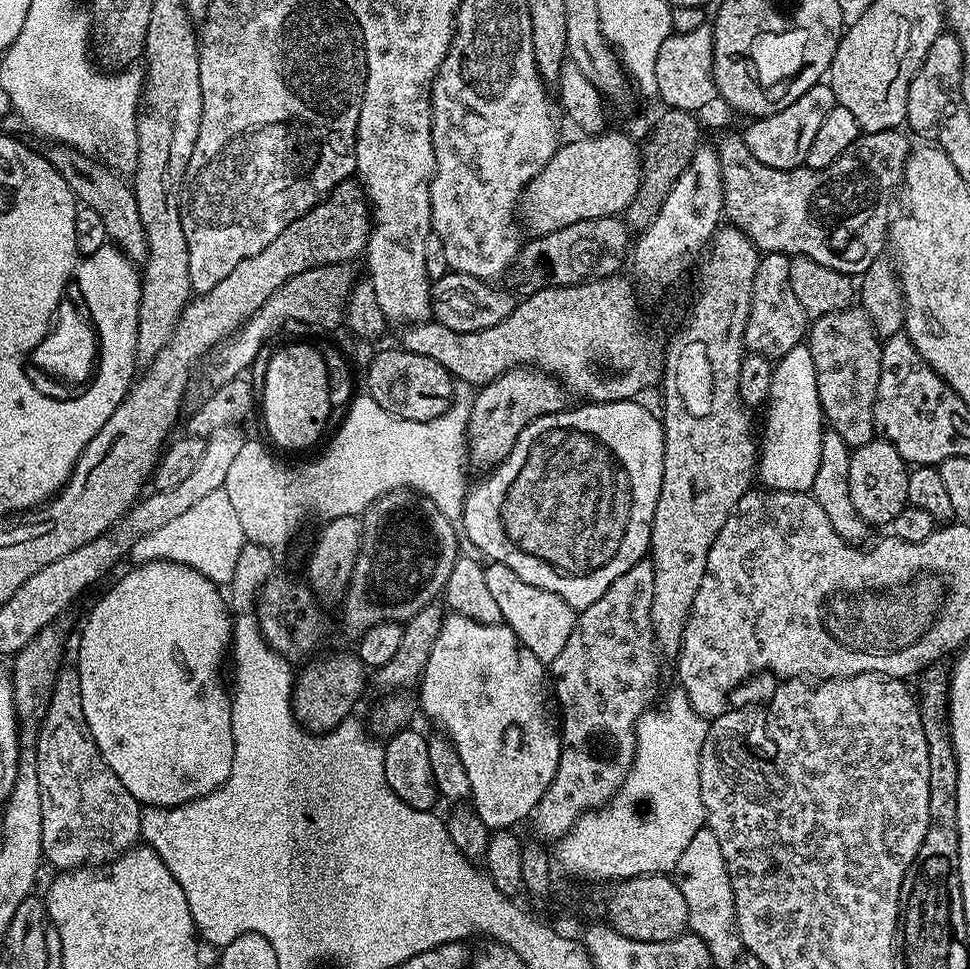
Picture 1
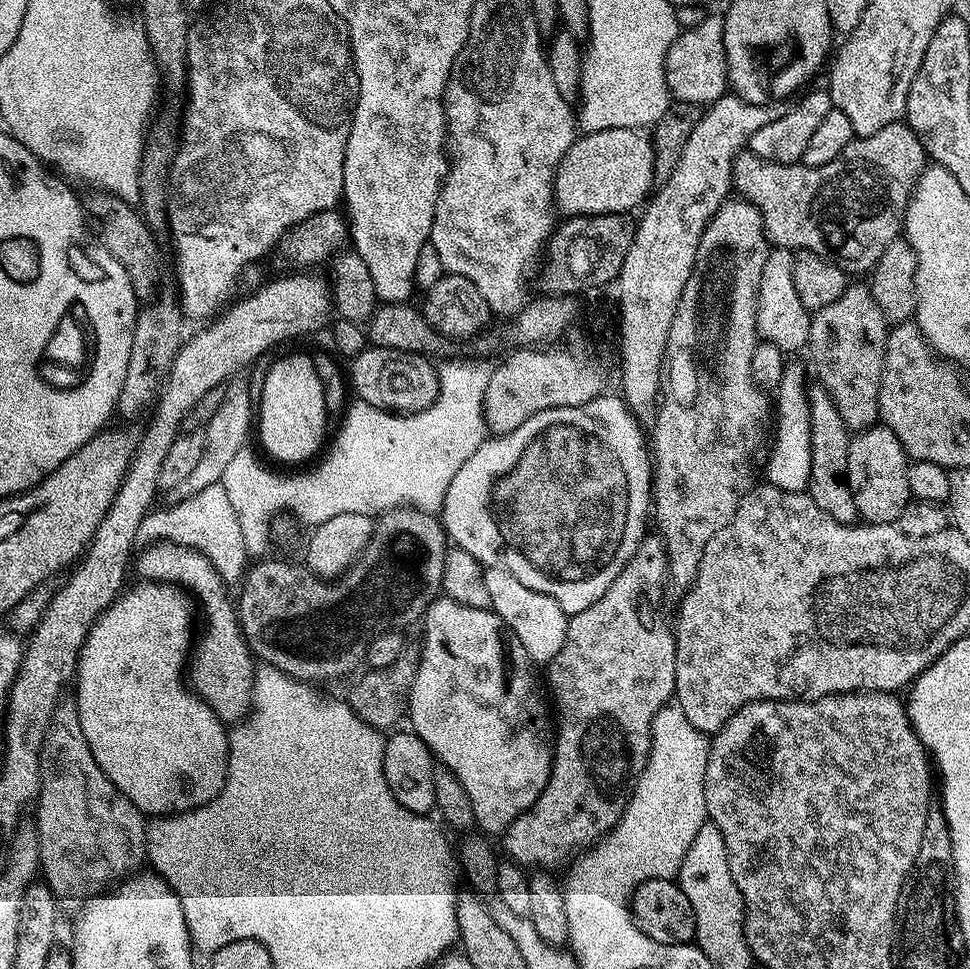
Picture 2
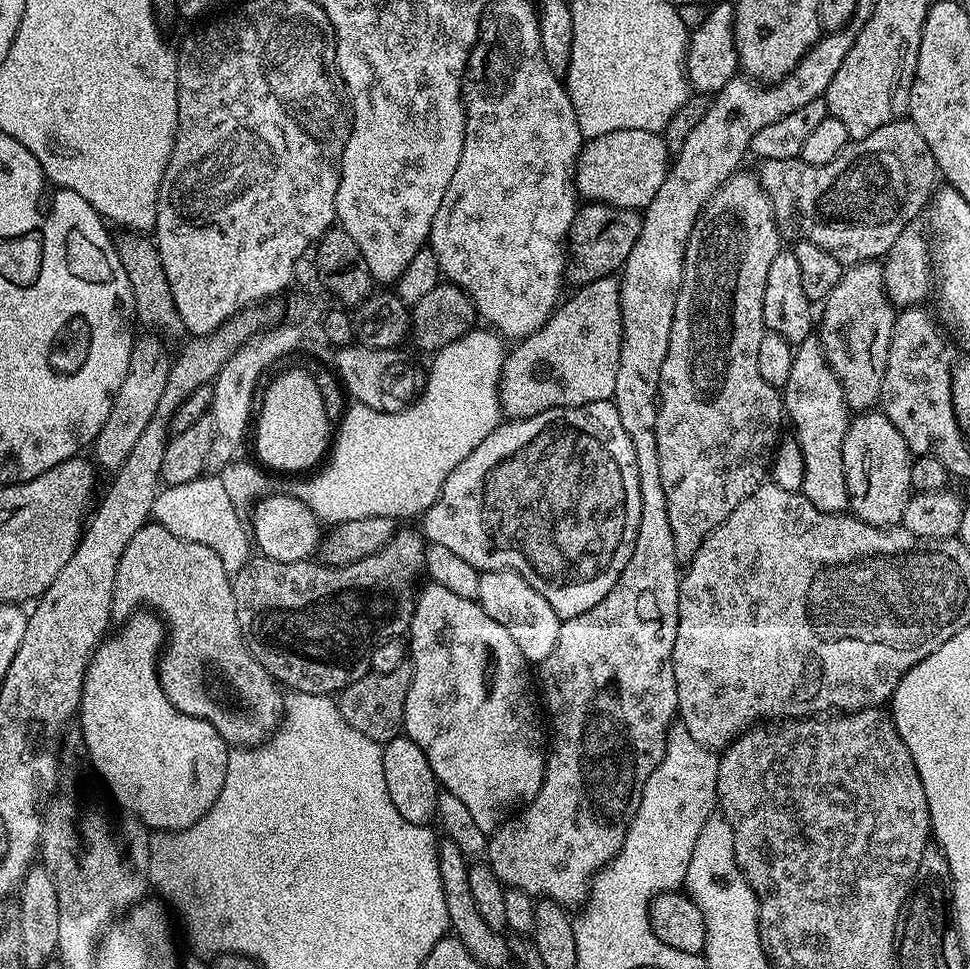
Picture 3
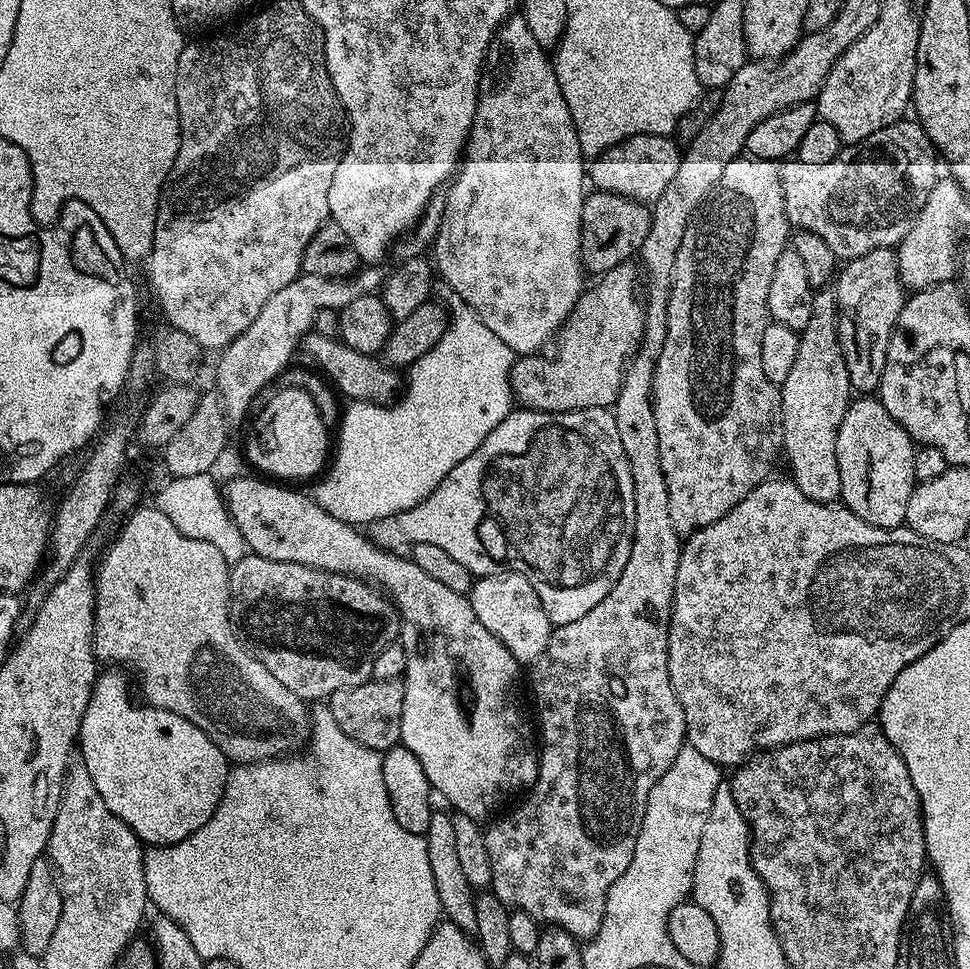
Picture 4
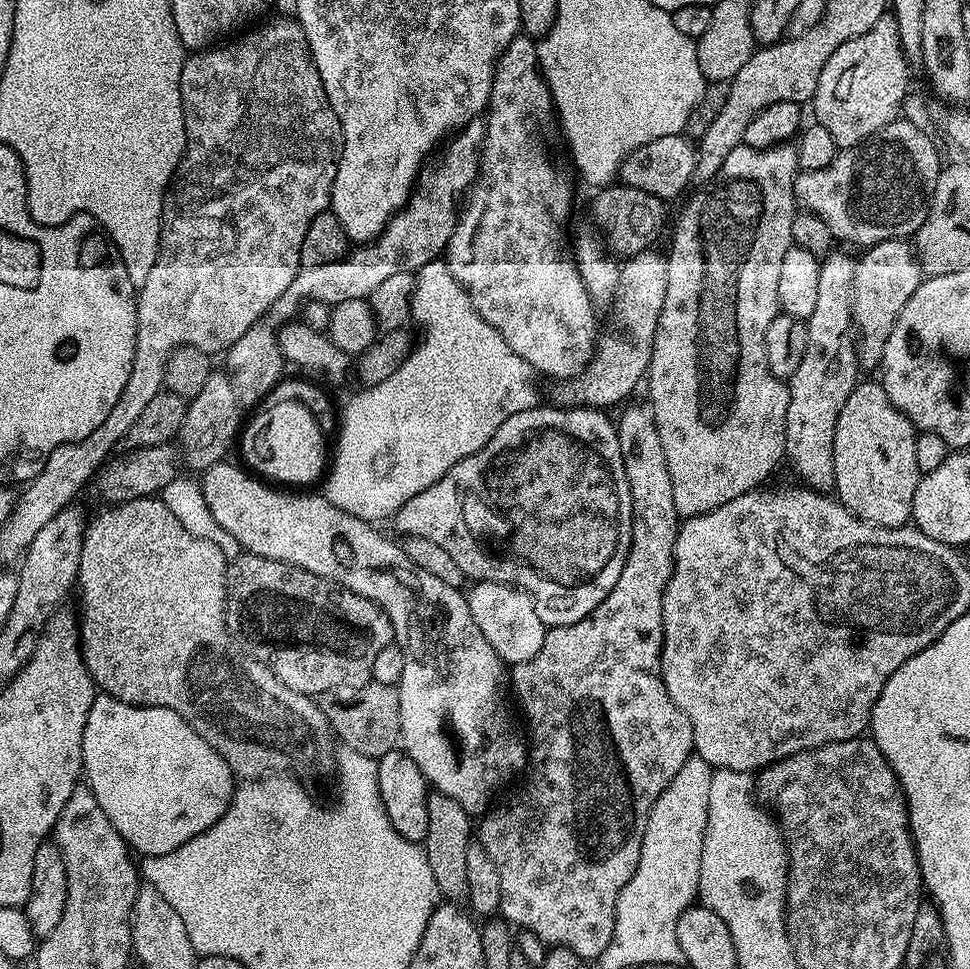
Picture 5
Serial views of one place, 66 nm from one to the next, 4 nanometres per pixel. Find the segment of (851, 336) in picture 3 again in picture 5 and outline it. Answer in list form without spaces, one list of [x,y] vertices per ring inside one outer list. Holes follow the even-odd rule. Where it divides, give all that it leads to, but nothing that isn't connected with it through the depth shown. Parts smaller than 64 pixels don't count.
[[[907,239],[887,240],[878,242],[870,248],[863,249],[862,255],[856,260],[852,297],[850,298],[850,314],[852,315],[852,334],[856,341],[856,363],[861,369],[880,368],[880,359],[884,356],[886,342],[890,338],[890,330],[894,330],[894,322],[898,322],[898,314],[902,314],[902,306],[918,290],[922,279],[920,262],[916,258],[913,245]]]

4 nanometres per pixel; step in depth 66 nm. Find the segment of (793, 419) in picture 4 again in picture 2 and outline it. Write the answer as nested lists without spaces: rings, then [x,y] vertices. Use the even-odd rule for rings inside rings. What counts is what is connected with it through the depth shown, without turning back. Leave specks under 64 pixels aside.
[[[816,386],[809,391],[808,405],[810,406],[810,458],[812,459],[806,489],[808,497],[814,502],[818,502],[818,510],[826,510],[826,514],[830,514],[830,518],[834,518],[834,522],[855,524],[858,517],[852,491],[848,485],[848,441],[850,439],[848,427],[842,422],[842,416],[838,414],[834,402],[823,388]]]

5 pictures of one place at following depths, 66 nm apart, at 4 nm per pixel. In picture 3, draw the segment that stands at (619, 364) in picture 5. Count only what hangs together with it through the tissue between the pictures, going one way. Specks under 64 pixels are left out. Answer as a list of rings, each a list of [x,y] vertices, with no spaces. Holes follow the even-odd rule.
[[[615,275],[598,278],[589,284],[579,285],[572,297],[565,299],[553,312],[551,318],[543,324],[537,332],[524,337],[523,340],[513,343],[507,349],[500,375],[500,411],[508,420],[529,420],[531,416],[542,414],[551,408],[581,408],[590,402],[611,400],[614,394],[614,382],[618,379],[618,358],[622,350],[624,335],[622,334],[622,314],[620,313],[620,281]]]

